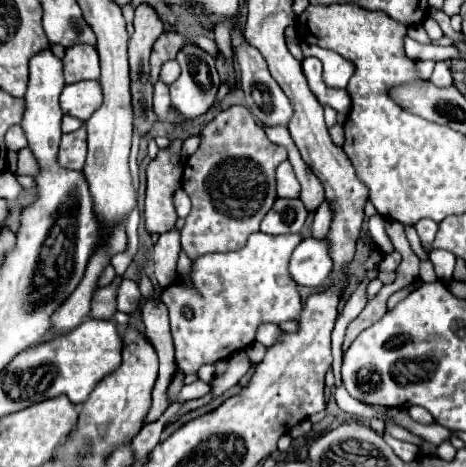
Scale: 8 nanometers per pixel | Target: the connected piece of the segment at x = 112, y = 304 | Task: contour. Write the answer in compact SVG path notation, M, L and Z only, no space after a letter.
M116 276L112 284L96 290L96 296L92 300L92 312L90 312L92 318L100 318L100 320L112 320L114 318L114 314L118 310L116 292L118 292L120 282L122 282L122 276Z

